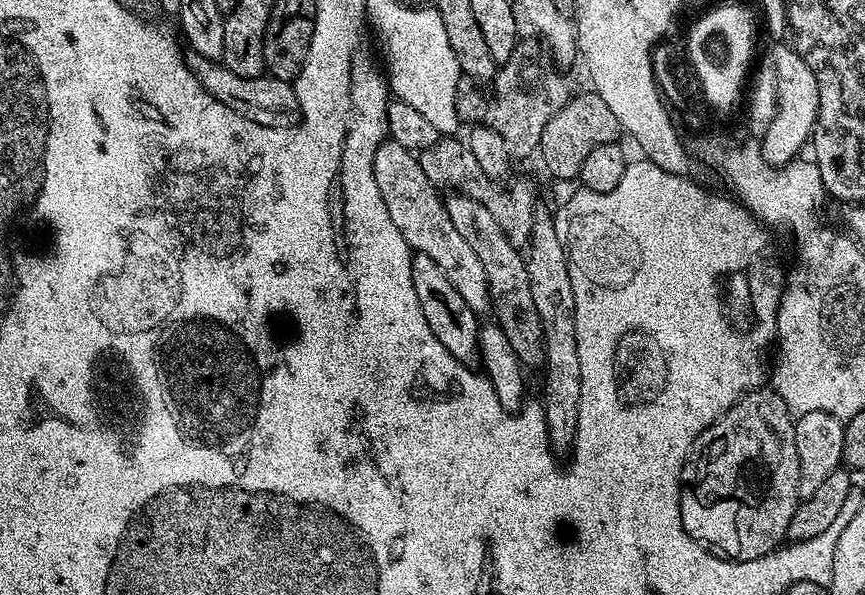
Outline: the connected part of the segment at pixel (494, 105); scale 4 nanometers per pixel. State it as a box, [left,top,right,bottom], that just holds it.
[455,43,574,158]

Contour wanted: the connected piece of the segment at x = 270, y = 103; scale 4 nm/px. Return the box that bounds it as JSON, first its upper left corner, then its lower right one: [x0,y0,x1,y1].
[186,54,301,128]

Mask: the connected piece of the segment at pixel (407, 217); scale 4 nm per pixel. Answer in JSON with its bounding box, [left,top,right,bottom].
[373,138,490,314]

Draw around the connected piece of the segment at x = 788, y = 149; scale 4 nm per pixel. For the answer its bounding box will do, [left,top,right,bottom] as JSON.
[760,42,818,167]

